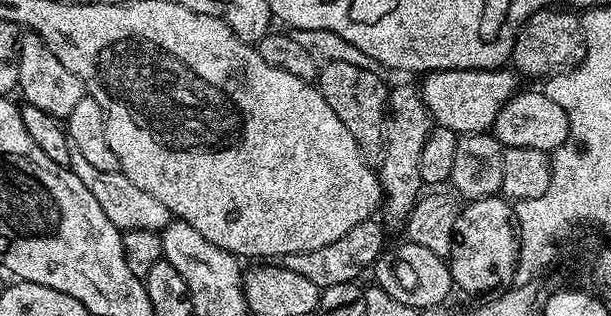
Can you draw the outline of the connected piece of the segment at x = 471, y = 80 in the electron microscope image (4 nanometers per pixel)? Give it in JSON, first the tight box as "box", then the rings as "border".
{"box":[421,68,517,134],"border":[[[502,68],[481,70],[441,70],[429,72],[422,77],[421,91],[425,106],[431,111],[431,119],[438,127],[448,128],[460,134],[485,132],[494,129],[497,114],[517,91],[514,71]]]}

